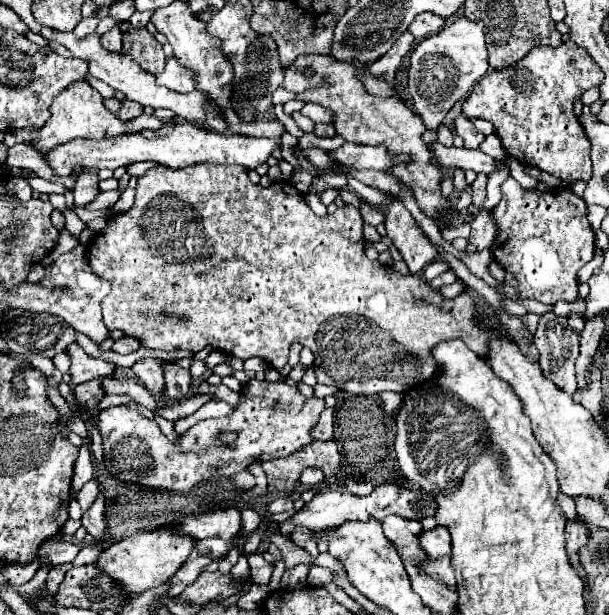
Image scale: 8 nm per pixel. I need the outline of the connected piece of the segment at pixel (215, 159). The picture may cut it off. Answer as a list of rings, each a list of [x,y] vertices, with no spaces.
[[[178,122],[176,128],[160,138],[154,136],[152,140],[144,138],[142,134],[130,134],[130,136],[118,136],[118,138],[102,138],[102,140],[90,140],[90,138],[74,138],[66,144],[54,146],[46,154],[46,162],[52,168],[56,176],[70,176],[78,166],[84,168],[110,168],[116,170],[118,166],[142,162],[142,160],[154,160],[170,168],[184,168],[200,162],[212,162],[212,164],[240,164],[244,168],[256,168],[258,164],[266,162],[270,154],[280,150],[280,146],[274,146],[274,138],[246,138],[240,134],[216,134],[210,128],[200,128],[188,122]]]

